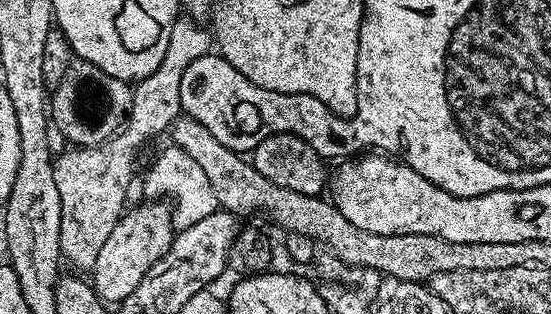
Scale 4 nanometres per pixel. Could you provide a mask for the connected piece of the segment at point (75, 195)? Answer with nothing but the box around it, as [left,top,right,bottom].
[53,16,211,272]

